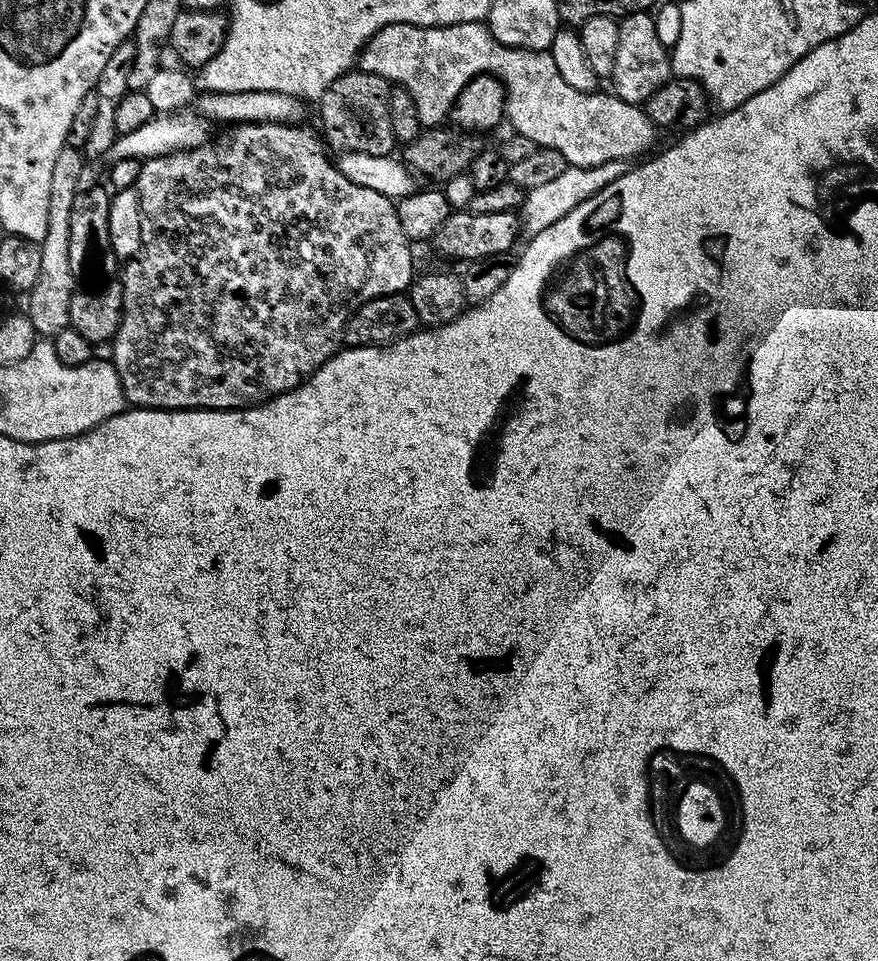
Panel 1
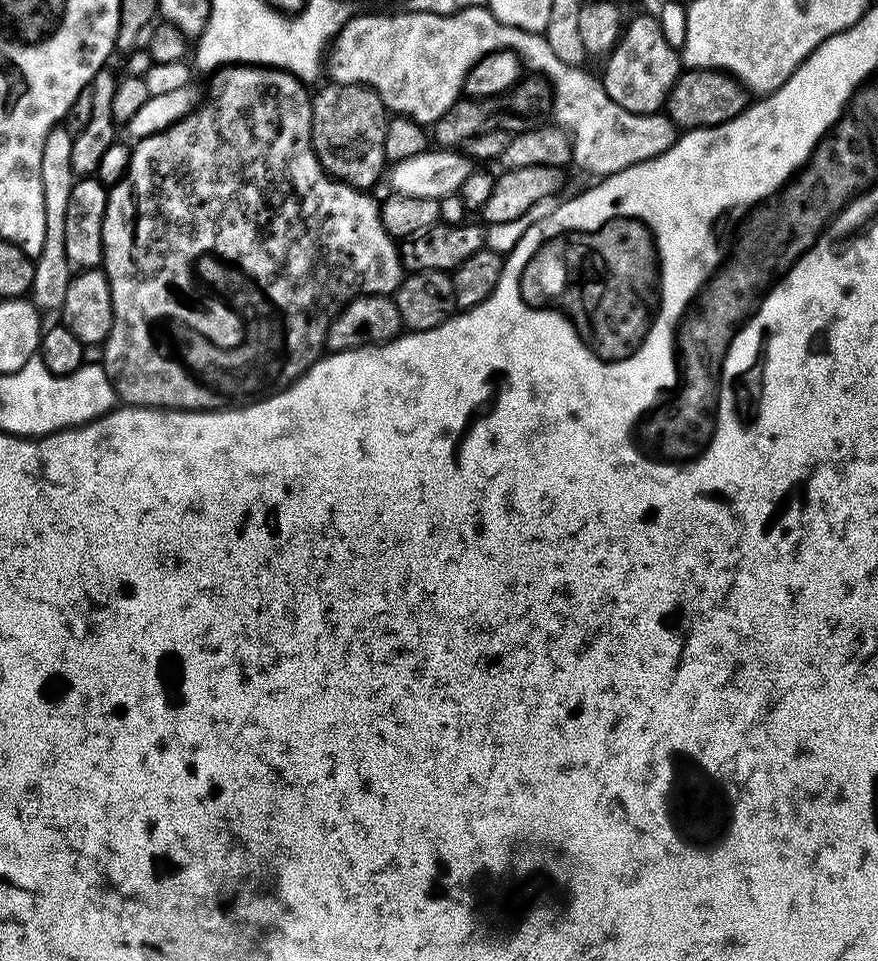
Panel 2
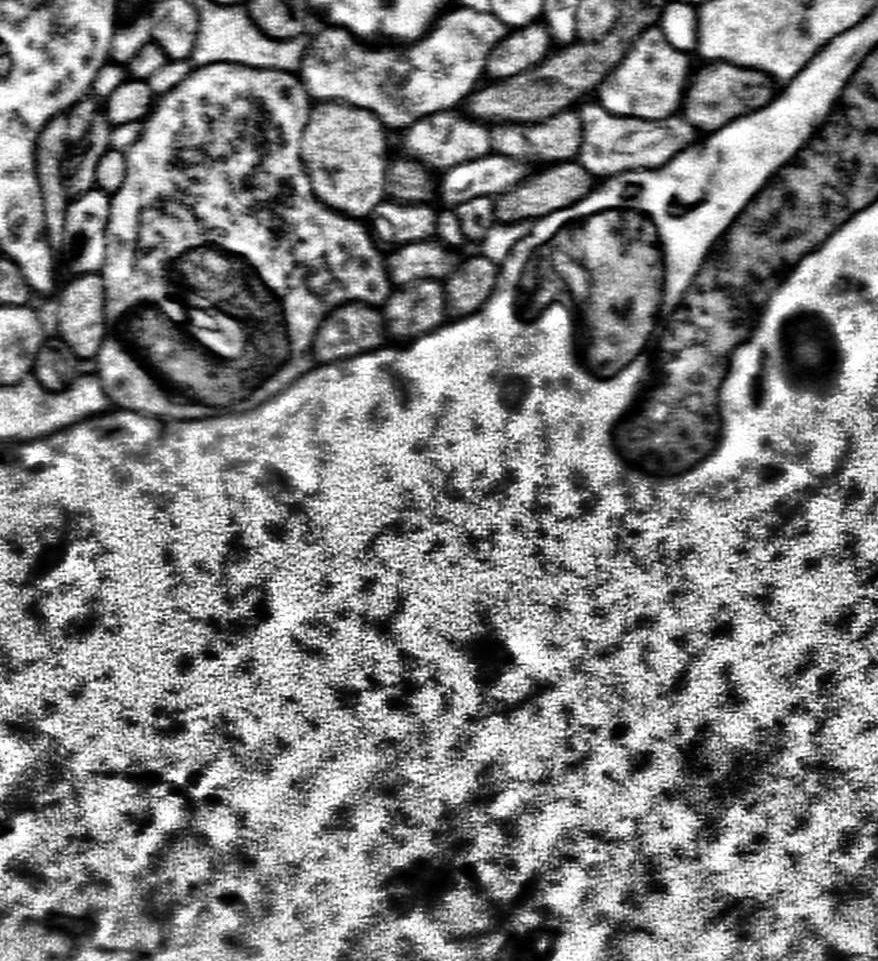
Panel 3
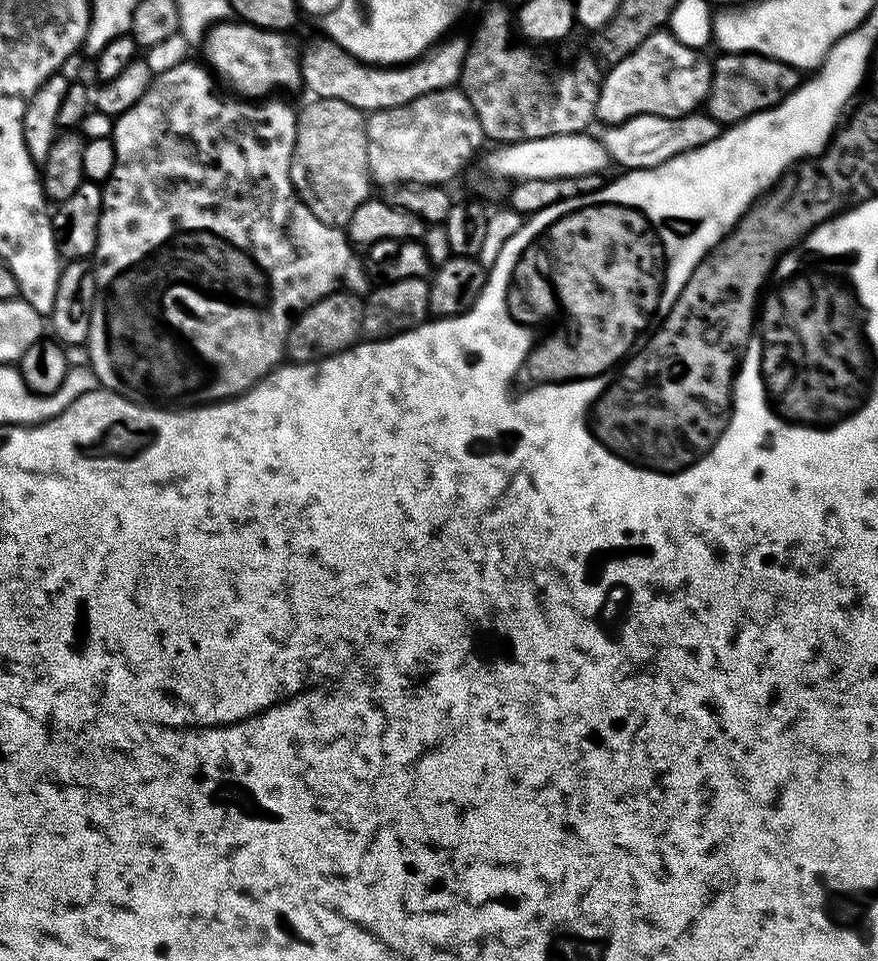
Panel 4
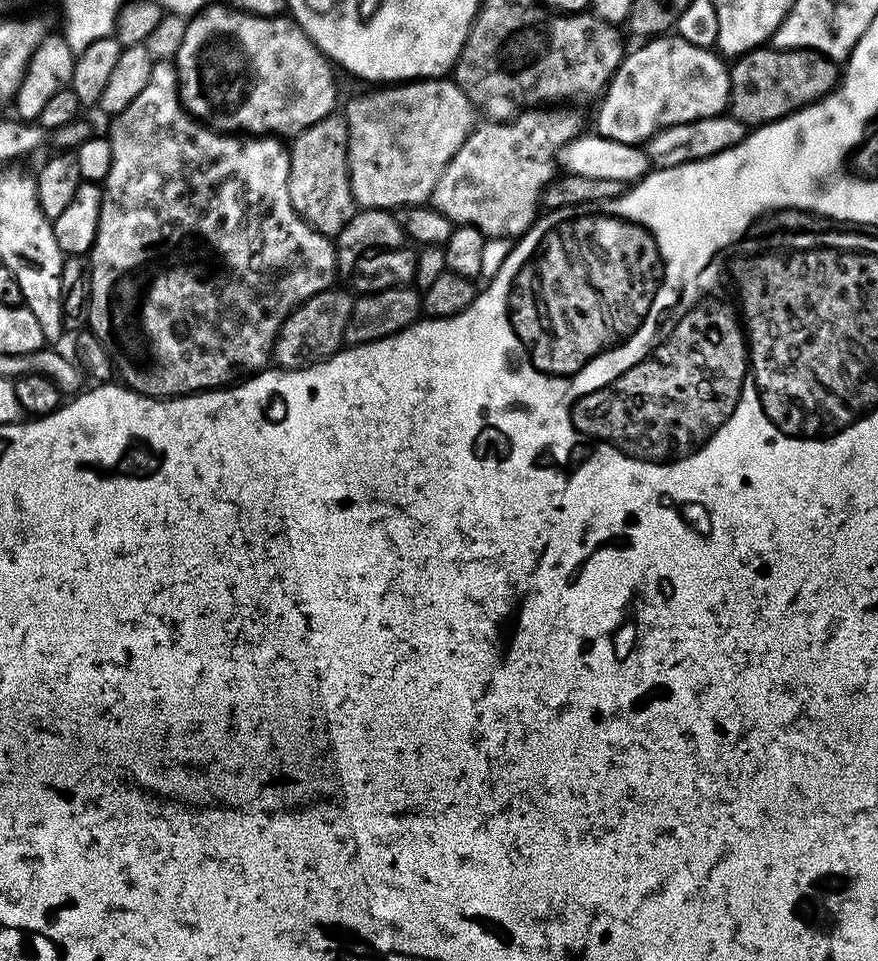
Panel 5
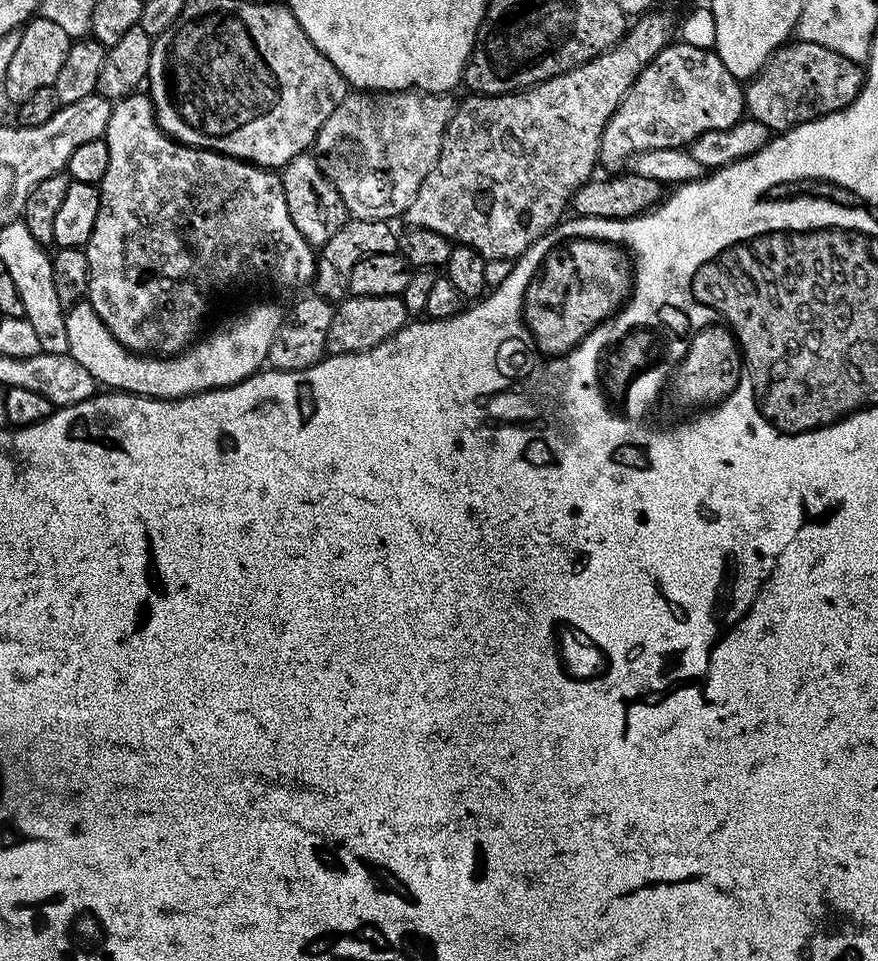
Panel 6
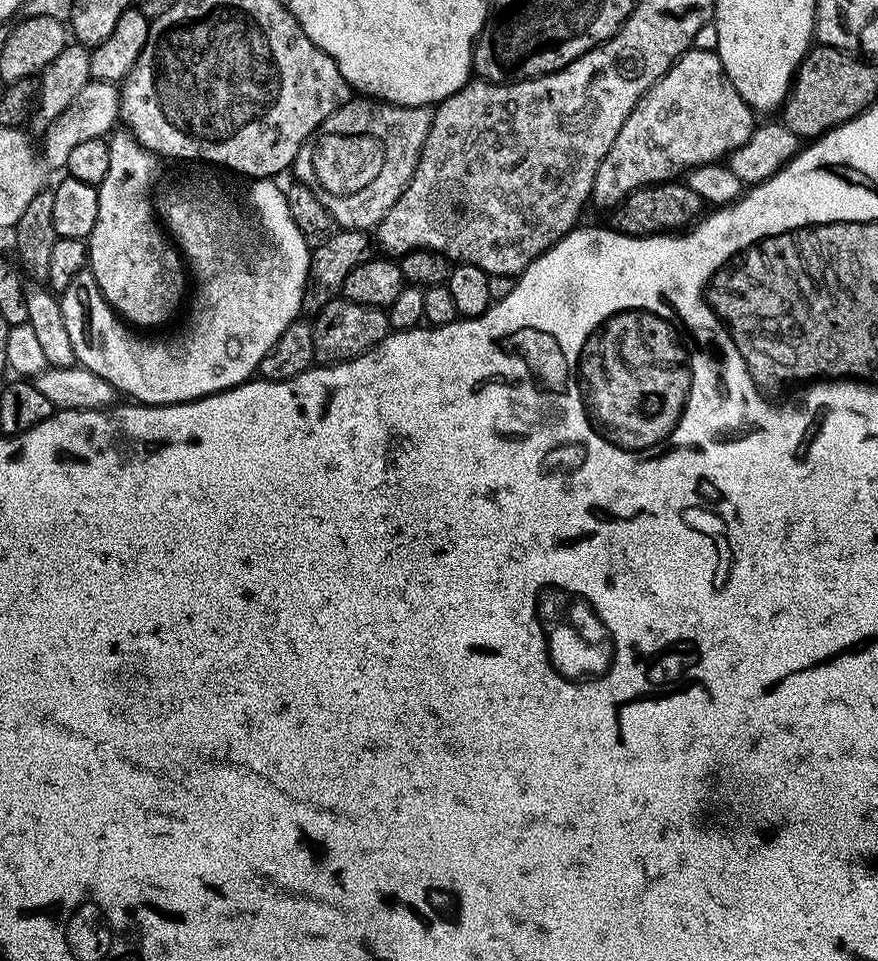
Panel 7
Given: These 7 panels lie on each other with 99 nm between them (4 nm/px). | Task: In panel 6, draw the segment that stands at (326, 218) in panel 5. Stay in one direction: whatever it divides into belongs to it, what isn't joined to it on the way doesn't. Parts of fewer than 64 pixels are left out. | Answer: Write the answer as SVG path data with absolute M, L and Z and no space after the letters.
M305 154L294 158L279 173L280 181L286 194L286 210L290 210L290 219L298 226L298 234L306 238L313 246L330 242L338 230L350 217L346 210L346 202L342 202L342 194L333 186L324 172L321 161L315 155Z

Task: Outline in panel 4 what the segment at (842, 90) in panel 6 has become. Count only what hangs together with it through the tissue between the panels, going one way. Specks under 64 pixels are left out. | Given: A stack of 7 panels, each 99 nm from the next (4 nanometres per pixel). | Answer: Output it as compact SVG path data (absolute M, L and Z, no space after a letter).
M724 52L717 60L711 61L712 81L706 101L706 111L721 126L731 126L750 118L767 108L783 104L789 94L795 92L802 83L797 69L786 62L769 56L758 56L755 52Z

